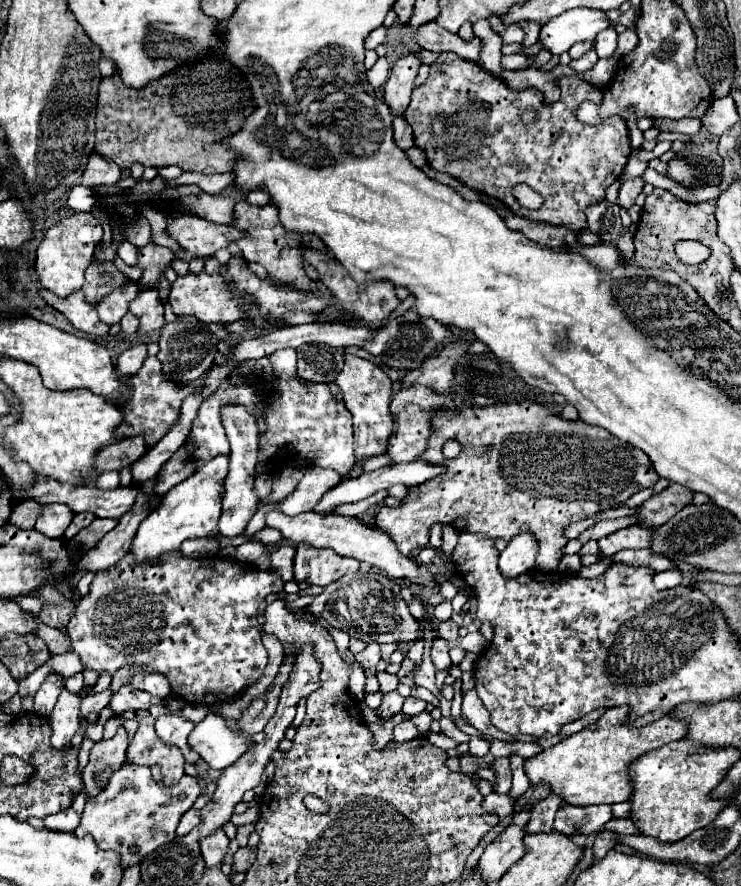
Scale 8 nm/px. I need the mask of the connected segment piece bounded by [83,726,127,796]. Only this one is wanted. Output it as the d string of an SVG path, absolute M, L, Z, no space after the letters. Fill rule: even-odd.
M119 726L117 734L111 740L95 742L89 756L89 764L83 768L83 784L87 796L99 794L107 786L113 772L125 762L125 752L127 732L123 726Z

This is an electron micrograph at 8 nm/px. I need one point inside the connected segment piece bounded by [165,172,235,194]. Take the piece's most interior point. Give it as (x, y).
(212, 184)

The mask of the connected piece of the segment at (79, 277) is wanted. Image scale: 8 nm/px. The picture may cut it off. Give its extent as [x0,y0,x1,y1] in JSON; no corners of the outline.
[35,212,103,298]

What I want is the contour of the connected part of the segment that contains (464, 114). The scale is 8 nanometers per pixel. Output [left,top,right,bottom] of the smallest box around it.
[405,52,629,232]

